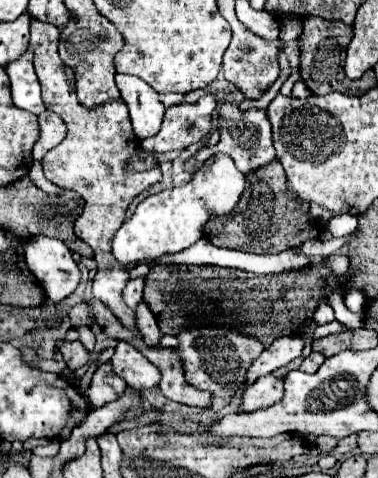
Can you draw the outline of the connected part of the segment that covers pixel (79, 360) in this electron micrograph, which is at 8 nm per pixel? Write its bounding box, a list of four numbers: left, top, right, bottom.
[56,340,90,370]

